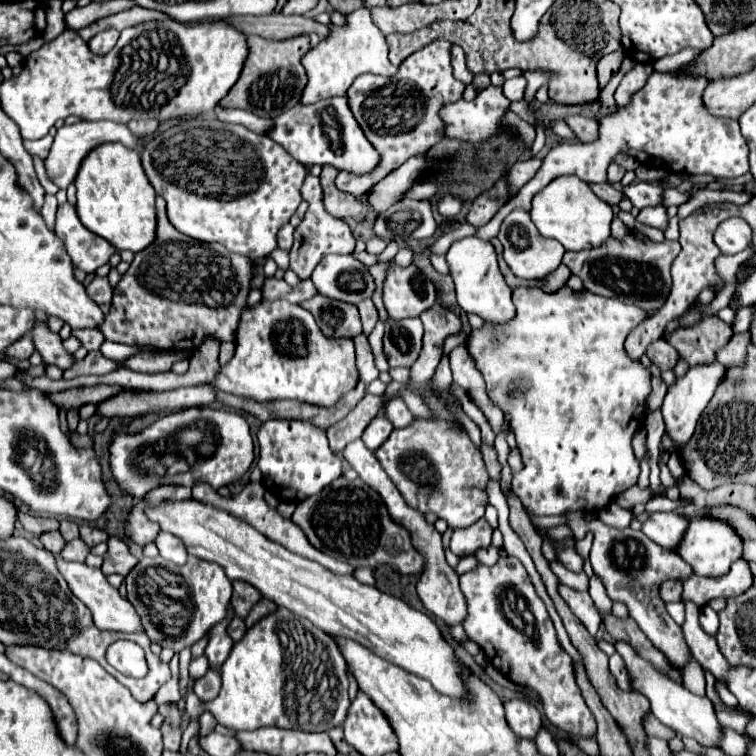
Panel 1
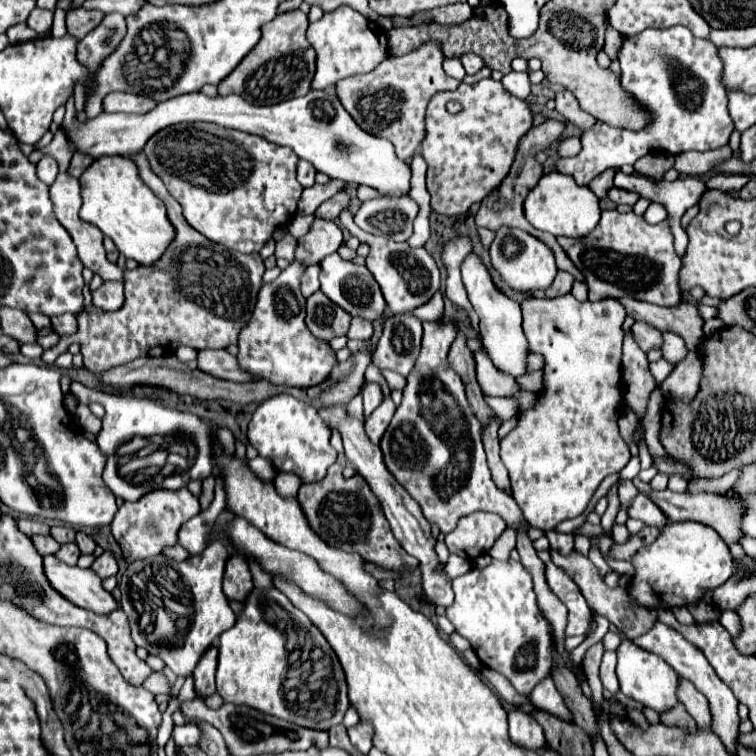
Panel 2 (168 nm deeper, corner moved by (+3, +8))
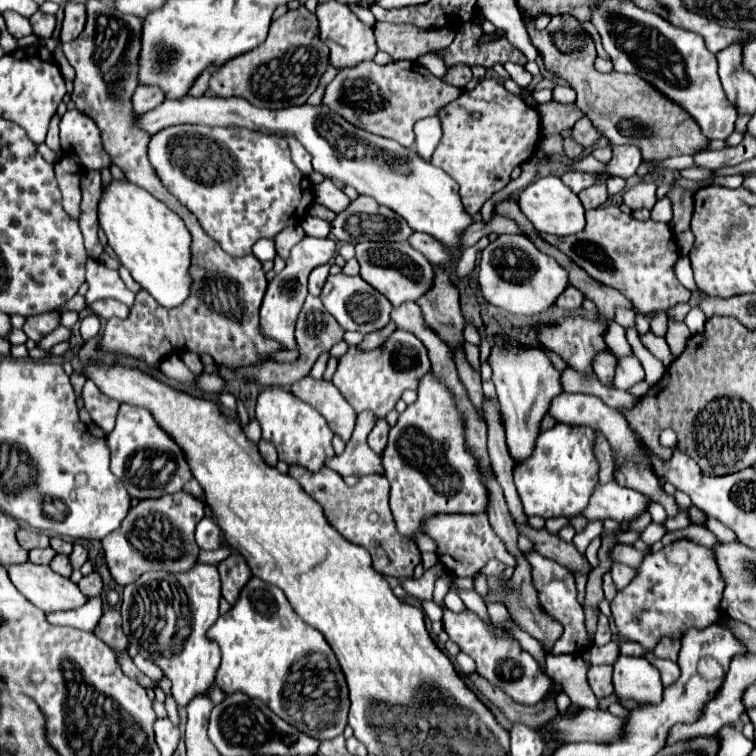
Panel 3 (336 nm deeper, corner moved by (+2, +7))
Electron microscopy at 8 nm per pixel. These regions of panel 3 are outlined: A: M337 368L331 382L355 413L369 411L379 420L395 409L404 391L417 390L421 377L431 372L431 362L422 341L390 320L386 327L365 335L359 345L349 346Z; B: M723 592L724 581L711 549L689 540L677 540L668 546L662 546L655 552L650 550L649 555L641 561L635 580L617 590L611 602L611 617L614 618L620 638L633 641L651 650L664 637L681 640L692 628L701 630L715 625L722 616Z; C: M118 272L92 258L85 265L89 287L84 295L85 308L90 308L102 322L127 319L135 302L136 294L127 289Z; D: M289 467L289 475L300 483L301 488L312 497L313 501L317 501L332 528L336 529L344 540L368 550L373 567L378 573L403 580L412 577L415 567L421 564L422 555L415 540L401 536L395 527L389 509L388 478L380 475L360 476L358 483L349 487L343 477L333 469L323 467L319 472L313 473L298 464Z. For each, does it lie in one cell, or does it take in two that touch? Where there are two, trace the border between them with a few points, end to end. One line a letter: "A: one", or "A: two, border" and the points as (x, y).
A: two, border (397, 328), (382, 344), (374, 348), (364, 349), (357, 347)
B: one
C: two, border (90, 307), (97, 299), (110, 297), (123, 302), (129, 308)
D: one

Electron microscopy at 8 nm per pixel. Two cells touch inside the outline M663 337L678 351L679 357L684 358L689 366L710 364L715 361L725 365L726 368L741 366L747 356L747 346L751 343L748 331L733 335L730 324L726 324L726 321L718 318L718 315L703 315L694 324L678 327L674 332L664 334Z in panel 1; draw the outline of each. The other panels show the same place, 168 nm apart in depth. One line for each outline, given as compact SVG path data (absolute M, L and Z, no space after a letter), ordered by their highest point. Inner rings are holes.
M703 315L692 325L678 327L674 332L663 335L689 366L715 362L715 353L732 339L732 336L732 327L718 318L718 315Z
M747 332L733 335L721 349L715 353L716 361L725 365L726 368L732 366L741 366L747 356L747 346L751 343L750 335Z

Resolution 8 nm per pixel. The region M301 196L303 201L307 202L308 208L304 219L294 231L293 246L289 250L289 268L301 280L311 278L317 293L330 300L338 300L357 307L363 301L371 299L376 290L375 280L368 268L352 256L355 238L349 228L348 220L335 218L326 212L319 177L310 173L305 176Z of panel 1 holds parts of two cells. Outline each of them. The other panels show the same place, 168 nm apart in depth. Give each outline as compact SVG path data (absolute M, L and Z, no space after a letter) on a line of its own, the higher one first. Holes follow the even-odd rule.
M310 173L305 176L301 187L301 196L303 201L307 202L308 208L304 219L294 231L293 246L289 250L289 268L294 271L298 278L306 280L306 278L311 278L314 270L321 260L325 259L325 256L354 253L355 238L351 228L349 228L348 220L335 218L326 212L319 177L312 176Z
M352 254L325 256L311 280L318 294L354 307L371 299L376 290L368 268Z

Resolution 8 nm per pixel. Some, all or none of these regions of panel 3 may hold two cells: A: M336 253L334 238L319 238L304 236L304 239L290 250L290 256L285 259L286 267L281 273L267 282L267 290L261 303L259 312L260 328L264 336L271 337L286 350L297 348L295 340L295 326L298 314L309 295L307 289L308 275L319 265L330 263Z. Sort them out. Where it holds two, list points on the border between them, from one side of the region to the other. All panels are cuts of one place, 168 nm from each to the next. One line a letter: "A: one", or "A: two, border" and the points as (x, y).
A: one

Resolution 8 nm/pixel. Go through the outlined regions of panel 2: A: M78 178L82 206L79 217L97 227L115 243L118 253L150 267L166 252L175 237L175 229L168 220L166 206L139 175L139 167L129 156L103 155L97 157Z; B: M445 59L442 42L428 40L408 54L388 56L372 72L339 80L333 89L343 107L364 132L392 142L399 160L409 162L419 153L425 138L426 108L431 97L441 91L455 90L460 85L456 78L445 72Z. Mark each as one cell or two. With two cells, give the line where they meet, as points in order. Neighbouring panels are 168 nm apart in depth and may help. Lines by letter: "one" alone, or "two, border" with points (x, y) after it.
A: one
B: one

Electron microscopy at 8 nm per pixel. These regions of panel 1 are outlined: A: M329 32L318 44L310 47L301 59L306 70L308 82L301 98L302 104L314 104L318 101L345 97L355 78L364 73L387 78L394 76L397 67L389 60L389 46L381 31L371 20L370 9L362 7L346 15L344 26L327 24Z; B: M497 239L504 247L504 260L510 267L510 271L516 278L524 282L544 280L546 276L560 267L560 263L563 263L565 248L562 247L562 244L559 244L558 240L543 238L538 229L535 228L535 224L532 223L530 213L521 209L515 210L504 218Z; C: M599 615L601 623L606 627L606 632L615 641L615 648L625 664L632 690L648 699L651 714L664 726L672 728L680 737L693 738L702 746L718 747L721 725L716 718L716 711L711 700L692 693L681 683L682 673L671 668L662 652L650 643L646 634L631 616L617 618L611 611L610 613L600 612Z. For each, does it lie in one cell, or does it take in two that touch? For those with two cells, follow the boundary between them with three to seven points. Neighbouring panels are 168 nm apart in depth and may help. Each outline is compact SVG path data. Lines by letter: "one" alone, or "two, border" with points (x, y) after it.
A: one
B: one
C: two, border (615, 641), (625, 640), (656, 668), (680, 681)

